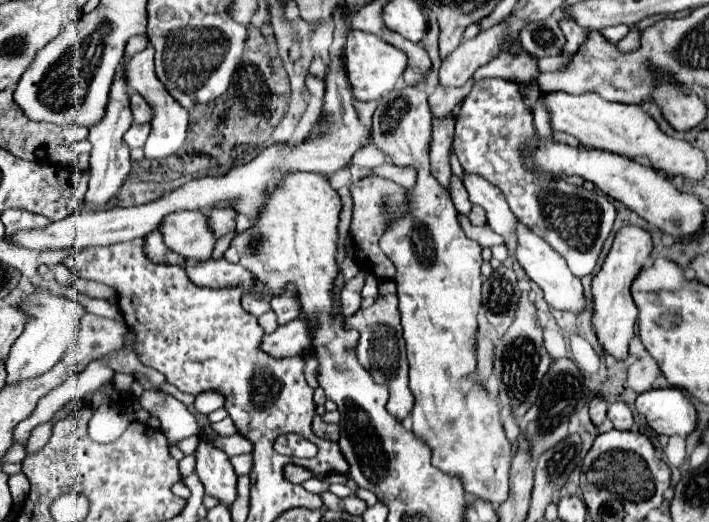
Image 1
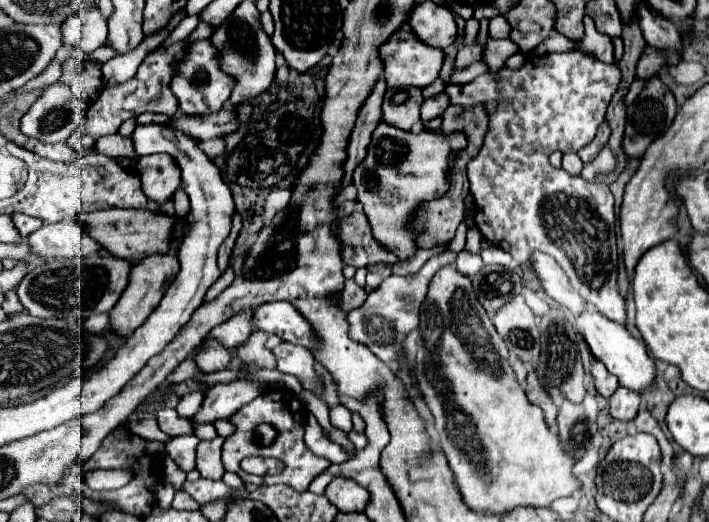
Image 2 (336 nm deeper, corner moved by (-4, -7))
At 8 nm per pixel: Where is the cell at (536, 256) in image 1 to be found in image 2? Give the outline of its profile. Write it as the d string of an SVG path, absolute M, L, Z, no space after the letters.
M585 311L575 319L577 331L585 337L591 353L595 359L599 359L607 371L611 371L619 383L635 393L641 393L645 387L649 387L655 379L655 361L647 355L647 347L643 341L631 337L627 327L607 319L605 315L599 315L599 311Z

